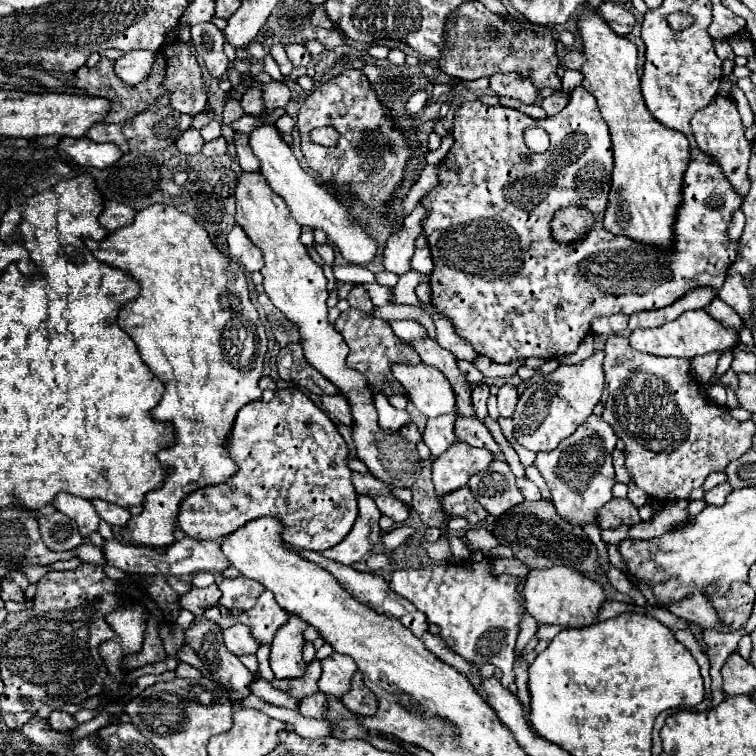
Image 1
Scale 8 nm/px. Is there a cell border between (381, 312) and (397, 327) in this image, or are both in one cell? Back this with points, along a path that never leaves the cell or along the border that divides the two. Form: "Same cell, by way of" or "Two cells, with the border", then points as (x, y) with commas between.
Two cells, with the border (390, 324), (391, 322), (399, 320), (418, 321), (418, 323), (421, 323), (426, 328), (429, 338)

